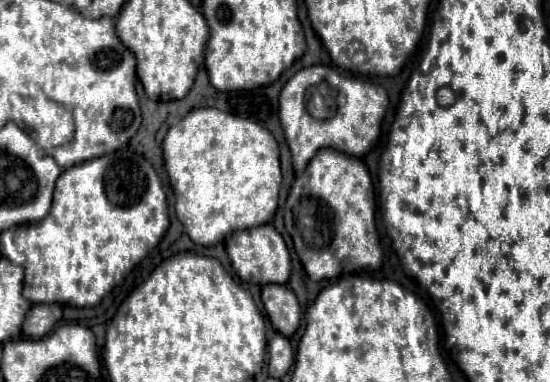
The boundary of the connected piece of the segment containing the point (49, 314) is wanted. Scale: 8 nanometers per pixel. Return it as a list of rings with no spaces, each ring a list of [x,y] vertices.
[[[33,305],[23,321],[23,335],[43,337],[55,327],[59,319],[61,319],[59,305]]]

